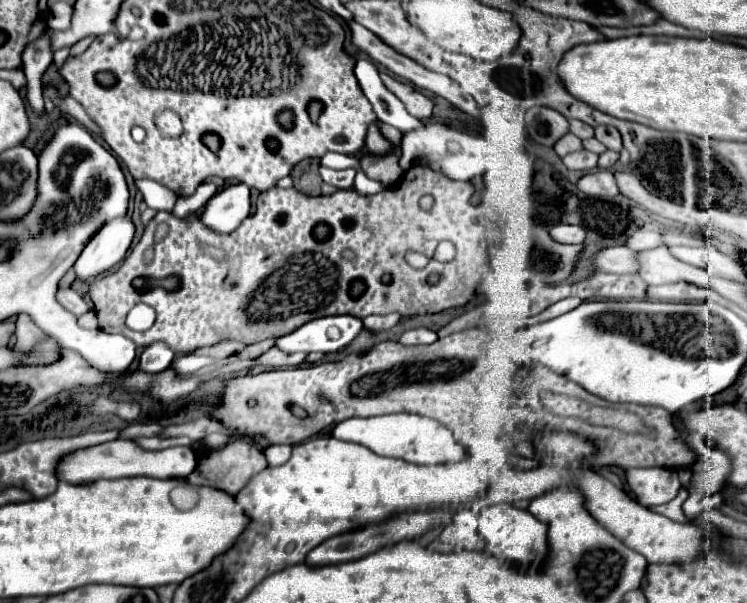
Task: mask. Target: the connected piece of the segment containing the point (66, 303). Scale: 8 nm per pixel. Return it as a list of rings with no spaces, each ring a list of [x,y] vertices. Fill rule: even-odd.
[[[59,288],[57,300],[63,304],[63,308],[67,308],[67,310],[69,310],[71,314],[75,314],[75,316],[81,316],[81,314],[85,314],[85,312],[91,310],[91,308],[87,306],[87,302],[85,302],[75,290],[71,290],[71,288],[67,288],[67,290],[61,290],[61,288]]]

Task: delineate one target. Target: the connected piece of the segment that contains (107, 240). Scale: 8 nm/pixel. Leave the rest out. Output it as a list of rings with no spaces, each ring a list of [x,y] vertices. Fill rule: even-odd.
[[[129,216],[107,222],[85,246],[81,256],[75,262],[77,280],[93,280],[107,272],[113,264],[123,260],[129,244],[133,240],[135,226]]]

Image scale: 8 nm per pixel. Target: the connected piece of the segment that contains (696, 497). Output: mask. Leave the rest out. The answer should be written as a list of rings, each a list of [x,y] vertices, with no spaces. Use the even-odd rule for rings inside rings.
[[[709,448],[705,456],[699,458],[697,468],[691,474],[691,484],[687,488],[689,496],[683,502],[683,510],[689,518],[699,518],[703,510],[703,500],[709,498],[711,494],[719,492],[731,474],[731,458],[719,450],[719,448]]]

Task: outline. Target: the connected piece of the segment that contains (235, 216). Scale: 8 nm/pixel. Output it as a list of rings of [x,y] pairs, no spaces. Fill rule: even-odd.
[[[233,184],[211,196],[211,200],[207,200],[199,220],[205,224],[205,228],[217,234],[231,234],[241,226],[249,212],[249,186]]]

